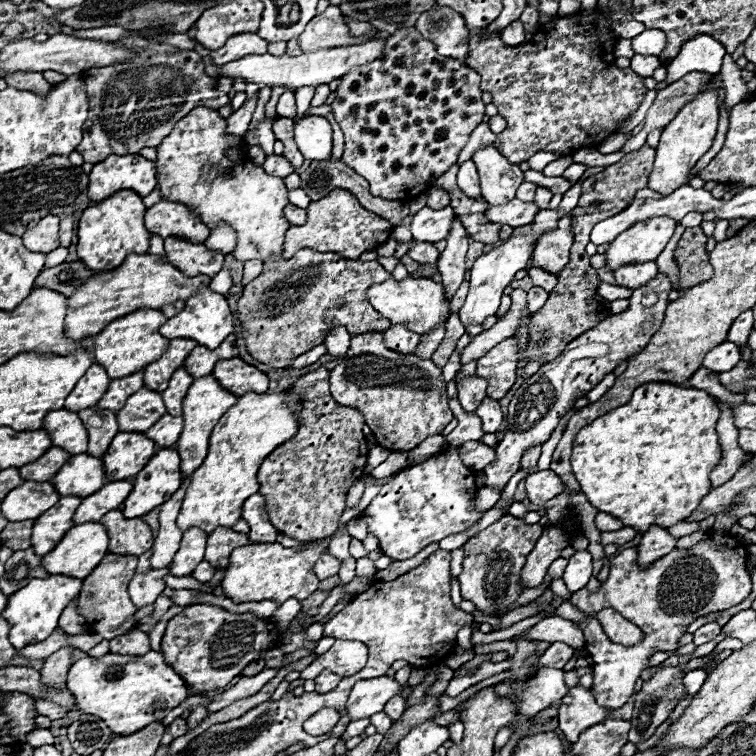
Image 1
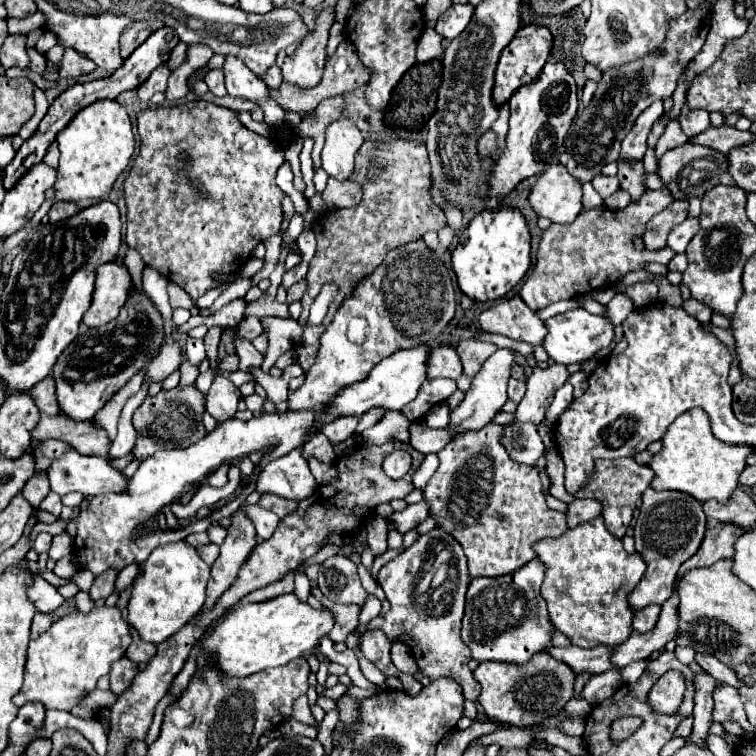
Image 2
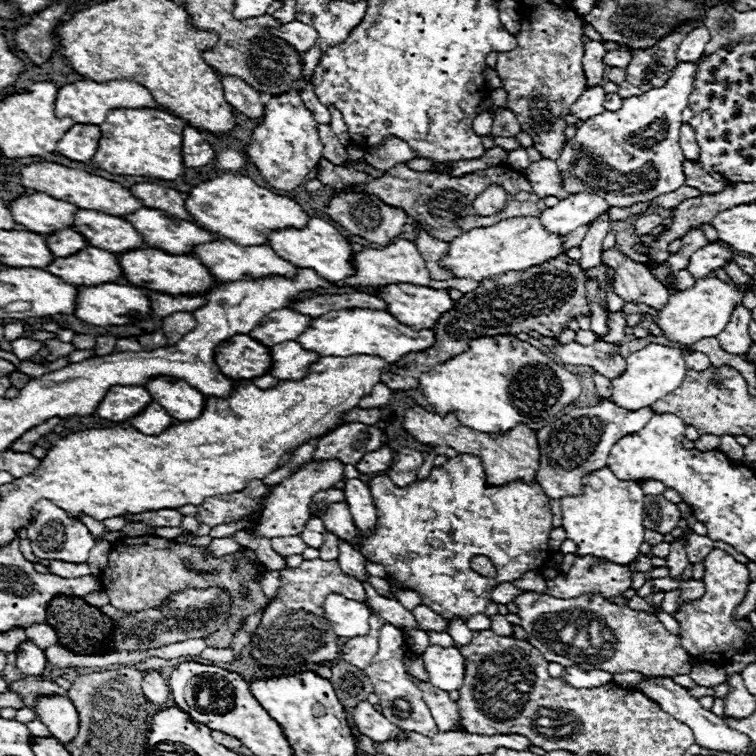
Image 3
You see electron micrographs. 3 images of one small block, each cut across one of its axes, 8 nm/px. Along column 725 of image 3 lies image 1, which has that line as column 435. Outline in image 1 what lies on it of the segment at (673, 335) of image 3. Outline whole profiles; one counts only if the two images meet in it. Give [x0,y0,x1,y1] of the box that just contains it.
[368,278,450,334]

